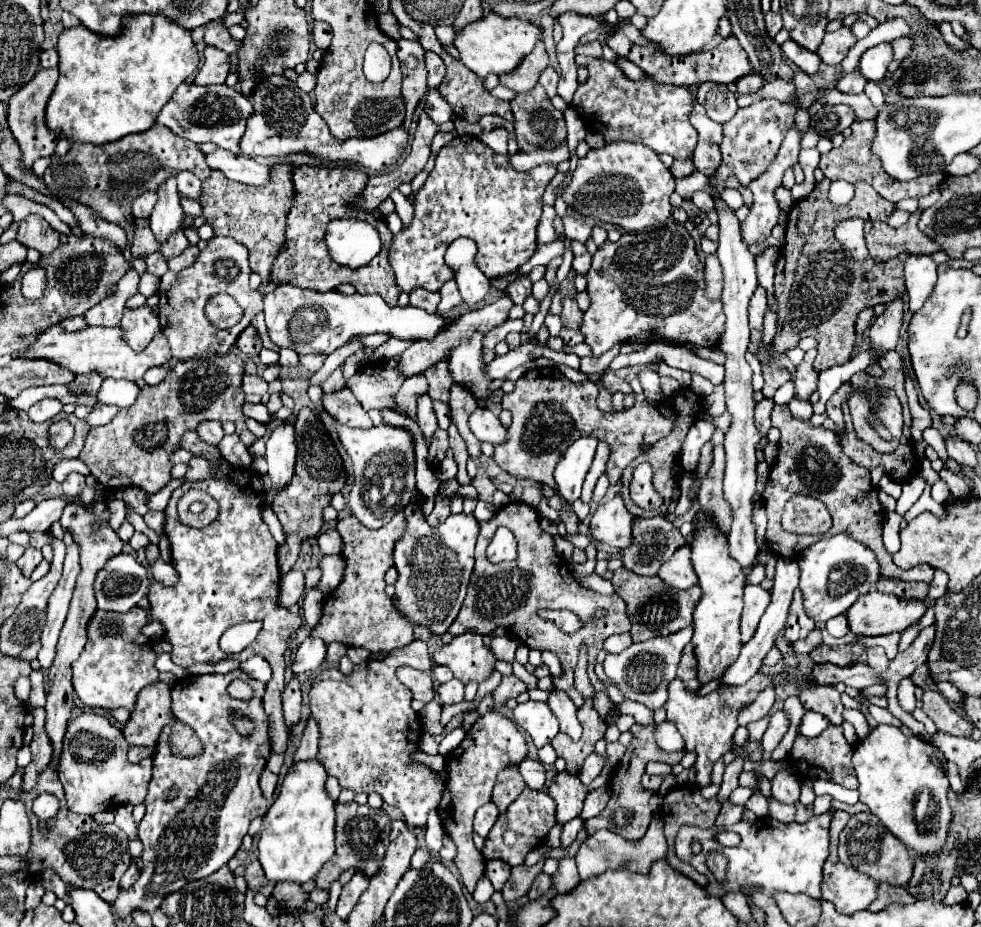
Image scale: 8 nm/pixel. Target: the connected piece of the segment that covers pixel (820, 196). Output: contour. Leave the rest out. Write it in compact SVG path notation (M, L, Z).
M824 178L816 182L814 190L808 198L794 204L788 212L786 224L786 242L776 262L776 276L774 276L774 300L778 304L776 310L776 336L770 348L770 362L762 364L768 374L763 373L764 386L762 393L766 398L773 398L776 390L790 380L788 370L781 369L774 358L784 356L788 350L796 348L804 336L814 336L818 340L818 356L814 368L818 372L828 370L832 366L840 366L850 360L850 350L854 346L854 322L856 316L876 304L894 302L904 298L906 288L902 282L902 266L908 254L900 254L888 262L854 262L844 256L840 244L834 238L834 228L838 222L848 220L852 216L860 216L864 220L886 220L886 216L894 210L894 204L884 200L876 190L866 182L856 182L854 198L844 204L836 206L828 200L828 186L830 182Z

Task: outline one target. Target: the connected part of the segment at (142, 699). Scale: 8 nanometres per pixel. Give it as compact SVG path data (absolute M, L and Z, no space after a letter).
M156 682L140 690L136 708L122 732L130 746L156 746L162 726L170 722L170 684Z

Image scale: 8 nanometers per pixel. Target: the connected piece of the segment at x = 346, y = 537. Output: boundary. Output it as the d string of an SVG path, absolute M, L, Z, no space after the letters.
M396 512L394 518L378 528L378 530L368 530L354 516L340 518L336 522L336 532L342 538L342 558L346 560L344 568L344 578L340 586L326 596L324 602L324 612L318 622L318 626L310 632L312 638L322 638L326 644L330 642L340 642L348 648L360 646L366 648L372 654L378 652L390 652L394 648L402 648L414 640L414 626L398 614L392 598L386 596L384 592L384 574L392 562L392 552L394 544L398 538L402 538L402 530L406 528L406 516L404 512Z

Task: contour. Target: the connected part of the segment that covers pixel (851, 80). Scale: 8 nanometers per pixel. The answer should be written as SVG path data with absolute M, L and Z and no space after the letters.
M850 72L850 74L842 76L836 84L836 88L840 92L850 92L850 94L860 94L864 90L864 86L866 86L866 78L858 72Z

